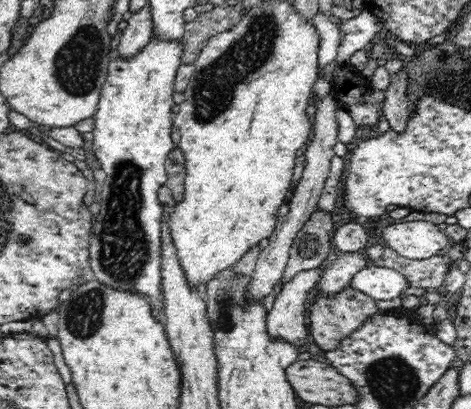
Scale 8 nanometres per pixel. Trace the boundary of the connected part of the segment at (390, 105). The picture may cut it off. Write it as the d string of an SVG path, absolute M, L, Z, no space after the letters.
M406 69L391 75L389 86L385 89L382 110L390 128L403 132L409 121L408 110L408 72Z

